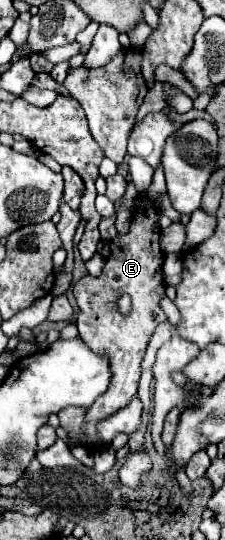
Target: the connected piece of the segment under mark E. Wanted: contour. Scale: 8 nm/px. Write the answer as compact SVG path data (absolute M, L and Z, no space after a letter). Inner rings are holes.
M141 200L139 202L139 210L133 216L129 234L125 236L117 236L111 240L111 256L105 260L105 268L101 272L101 276L93 278L93 276L83 276L75 286L73 286L73 294L77 298L79 304L79 318L77 318L77 328L79 328L79 336L81 340L93 348L93 352L97 354L105 354L109 356L109 368L111 368L111 382L105 394L101 394L93 406L87 410L87 418L85 418L85 436L77 436L77 440L71 438L71 446L77 444L87 444L93 442L93 436L97 436L97 420L109 418L113 412L125 408L125 404L131 402L131 398L137 394L137 386L139 386L139 376L141 376L141 360L145 356L145 348L149 344L151 334L155 332L155 326L159 322L165 320L163 310L159 308L159 298L165 292L165 282L163 282L163 252L159 246L159 212L155 210L153 202L149 200ZM121 294L129 294L133 298L133 310L129 316L121 316L117 312L117 296Z

